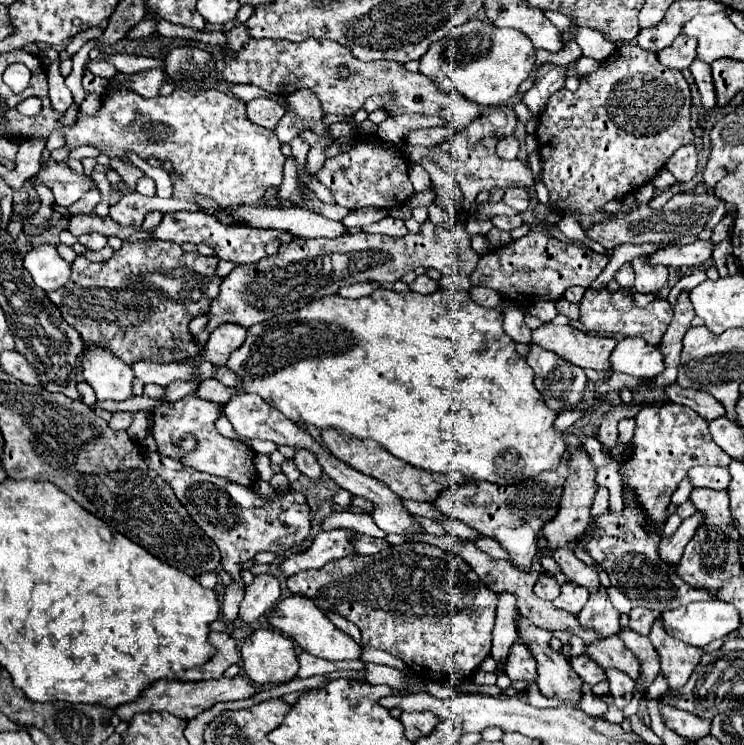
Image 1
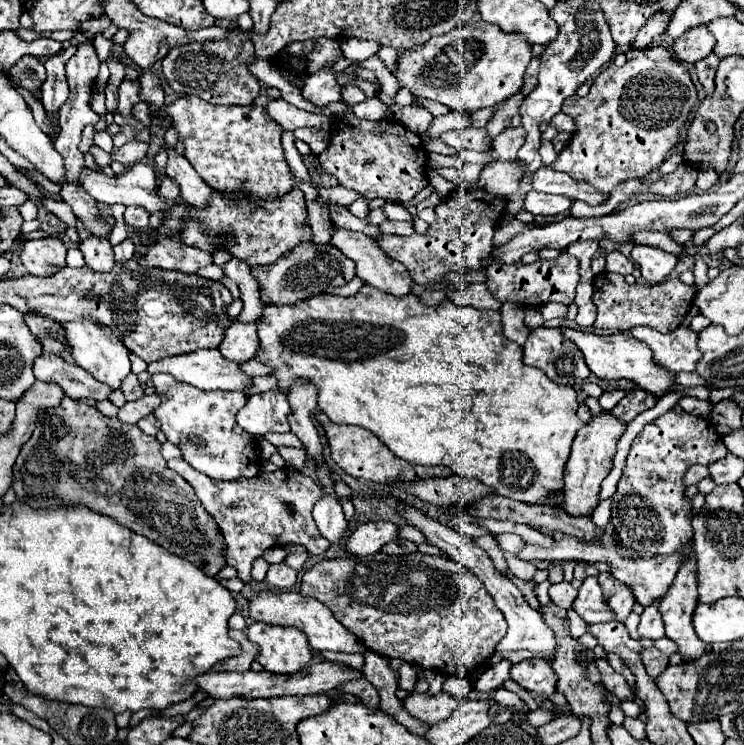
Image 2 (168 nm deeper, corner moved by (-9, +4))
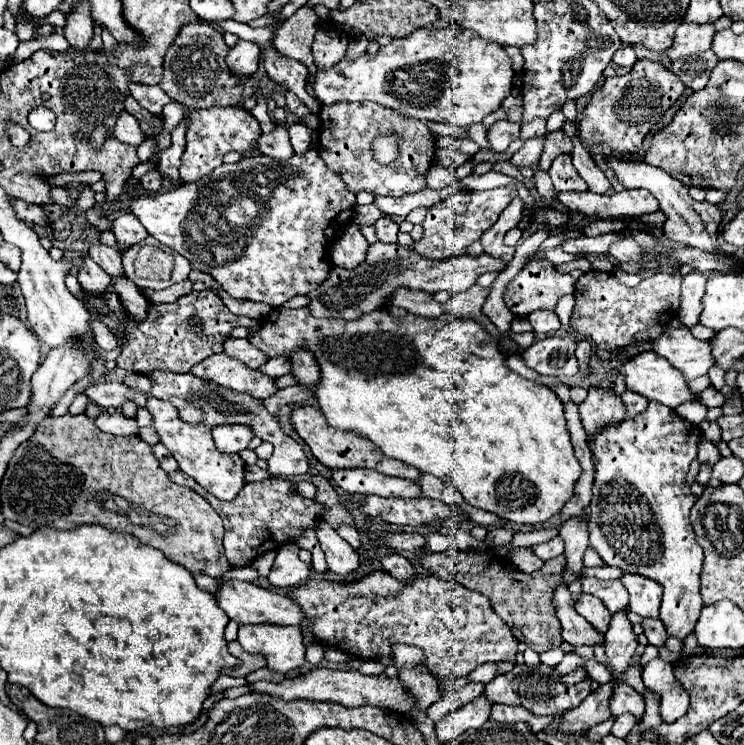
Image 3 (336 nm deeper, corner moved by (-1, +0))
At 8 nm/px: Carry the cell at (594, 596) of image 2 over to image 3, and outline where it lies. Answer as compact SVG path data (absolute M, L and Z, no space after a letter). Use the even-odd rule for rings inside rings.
M582 594L580 602L576 604L576 612L580 616L584 616L600 634L604 634L608 630L612 614L604 608L604 604L600 604L600 600L596 600L596 596Z

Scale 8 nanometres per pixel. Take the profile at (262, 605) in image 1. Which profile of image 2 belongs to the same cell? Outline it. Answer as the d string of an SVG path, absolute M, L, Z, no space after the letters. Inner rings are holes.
M272 564L268 574L266 574L266 584L272 590L282 590L282 588L292 588L296 584L296 570L292 570L290 566L282 564Z

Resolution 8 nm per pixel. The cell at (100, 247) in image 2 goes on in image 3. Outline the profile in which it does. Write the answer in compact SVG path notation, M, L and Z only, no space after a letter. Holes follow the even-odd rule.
M84 258L84 266L78 272L78 282L90 296L104 296L112 278L108 278L108 274L92 258Z

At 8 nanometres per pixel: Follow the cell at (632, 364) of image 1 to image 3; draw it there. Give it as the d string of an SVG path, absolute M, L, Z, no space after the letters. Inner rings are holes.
M676 328L654 340L654 352L678 368L686 380L708 374L714 366L708 342L696 340L688 328Z

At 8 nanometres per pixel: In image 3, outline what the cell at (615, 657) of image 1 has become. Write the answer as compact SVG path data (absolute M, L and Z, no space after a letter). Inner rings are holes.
M662 658L648 662L642 670L642 680L646 688L660 696L660 713L666 722L672 723L687 712L690 697L676 682L672 664Z

